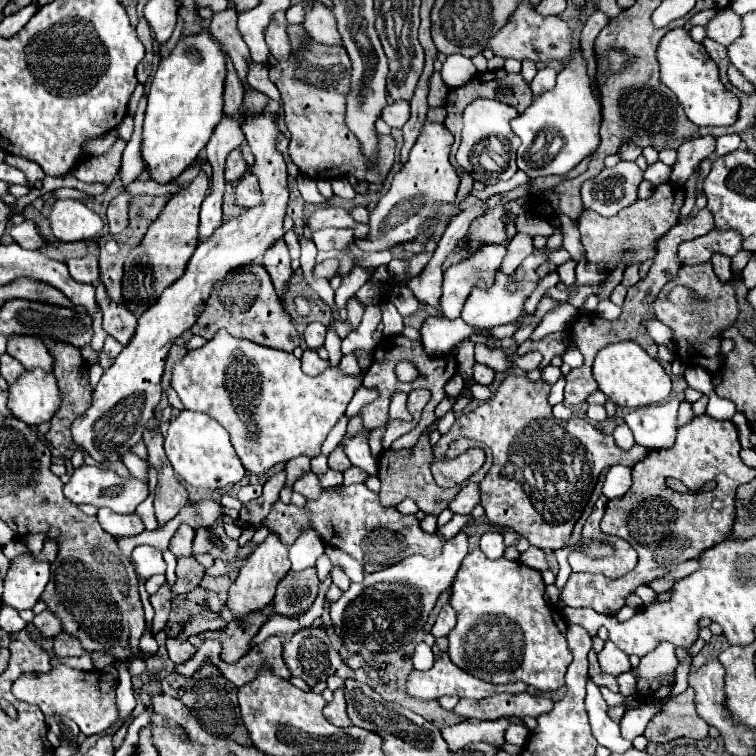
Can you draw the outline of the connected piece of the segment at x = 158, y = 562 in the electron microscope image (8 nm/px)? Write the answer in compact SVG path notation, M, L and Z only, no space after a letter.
M151 546L135 548L131 554L131 560L137 568L137 574L141 574L145 580L153 574L165 574L165 568L167 568L167 564L161 556L161 550L151 548Z

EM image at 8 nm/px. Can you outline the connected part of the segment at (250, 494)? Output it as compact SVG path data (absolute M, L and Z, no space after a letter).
M245 484L245 486L241 486L241 490L239 490L239 494L237 494L237 498L241 500L241 502L249 502L249 500L255 500L255 498L259 498L261 496L261 484Z

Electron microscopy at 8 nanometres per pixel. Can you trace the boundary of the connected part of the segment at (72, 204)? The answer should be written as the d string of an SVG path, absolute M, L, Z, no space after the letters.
M59 198L51 208L49 224L61 242L89 240L103 230L103 220L75 198Z

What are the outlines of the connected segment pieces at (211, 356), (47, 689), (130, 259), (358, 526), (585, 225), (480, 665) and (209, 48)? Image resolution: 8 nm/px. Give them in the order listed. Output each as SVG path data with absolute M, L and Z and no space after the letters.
M219 330L205 346L187 352L171 372L171 388L177 392L183 406L217 420L231 434L231 444L245 470L251 474L265 474L275 464L295 456L319 456L321 444L335 422L345 414L359 384L357 376L345 376L339 368L327 368L323 374L311 378L303 374L299 360L293 354L233 338L227 330Z
M59 664L55 670L51 670L47 674L21 676L13 684L13 694L15 694L15 698L19 698L27 704L39 706L45 716L55 716L55 714L69 716L71 720L77 722L77 726L81 728L81 732L85 736L91 736L91 734L105 732L113 722L119 720L117 702L115 702L117 684L119 684L119 680L115 680L113 676L103 674L99 670L83 672L83 670L73 670L73 668Z
M199 174L189 184L189 188L171 196L159 218L149 226L139 246L133 248L131 254L127 256L123 272L123 304L129 308L129 312L139 316L141 312L147 310L147 304L153 304L167 286L171 286L175 280L183 276L185 266L199 244L197 236L199 208L207 196L207 190L209 178L205 174Z
M365 484L325 488L319 500L307 502L307 510L301 510L293 504L285 506L279 500L263 524L269 524L285 544L293 544L307 522L313 522L325 544L341 548L343 552L359 560L365 568L365 574L383 570L385 566L397 564L399 560L413 554L435 558L443 548L443 540L437 534L425 534L415 516L401 516L395 508L385 510L379 502L379 496L373 494Z
M665 182L655 188L659 198L651 196L647 200L637 200L629 208L623 208L613 218L603 218L597 212L585 210L579 218L581 242L585 246L585 256L593 264L611 264L617 268L627 250L635 250L635 264L643 264L655 256L655 242L679 220L681 206L685 204L685 188L673 182Z
M481 548L469 552L451 586L451 606L457 612L457 626L451 630L449 638L449 658L455 666L471 672L475 678L487 680L491 684L525 682L539 692L553 692L565 684L565 672L571 664L571 652L567 648L565 632L567 622L559 610L549 606L543 598L545 582L539 570L525 566L523 562L497 558L487 558Z
M211 34L181 36L173 52L161 60L147 94L141 134L141 156L151 180L169 184L207 146L213 128L223 116L225 52Z

